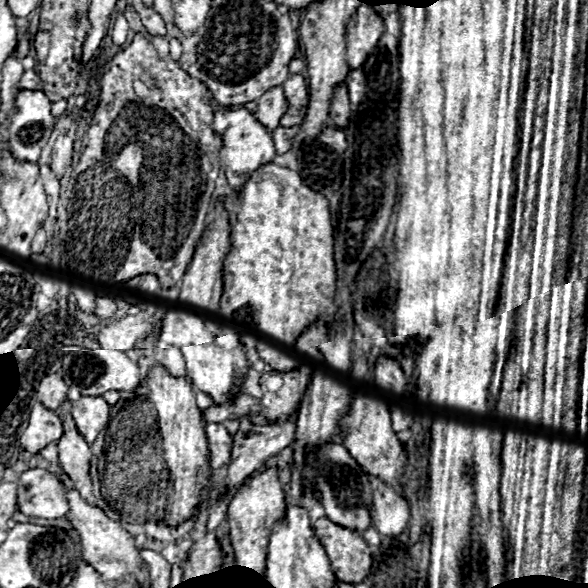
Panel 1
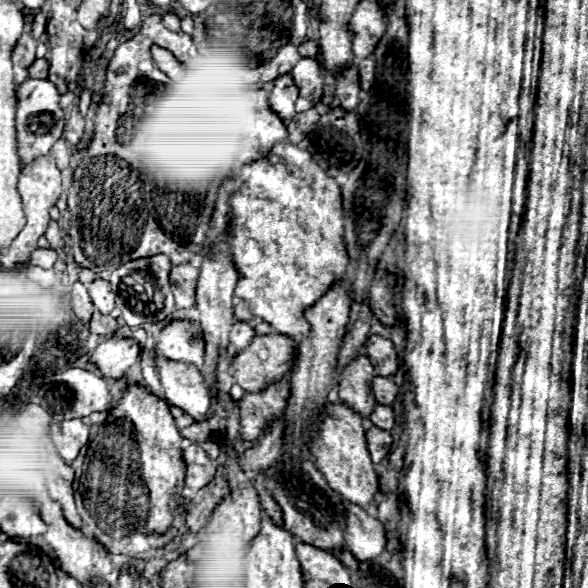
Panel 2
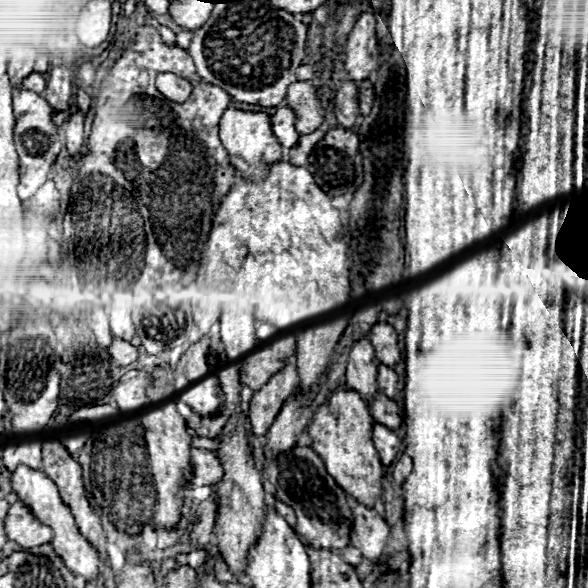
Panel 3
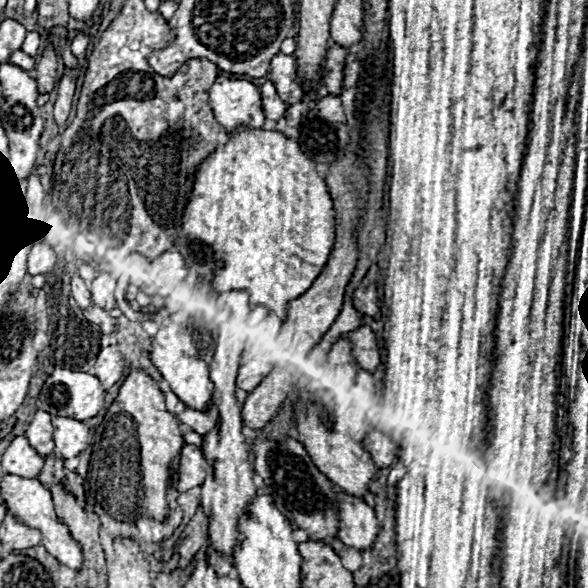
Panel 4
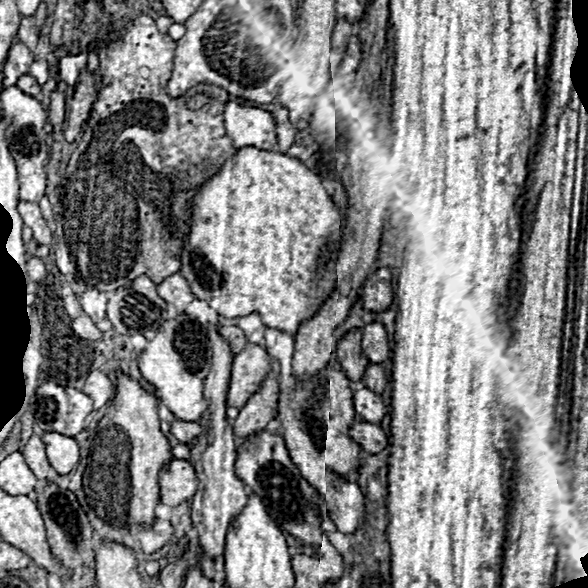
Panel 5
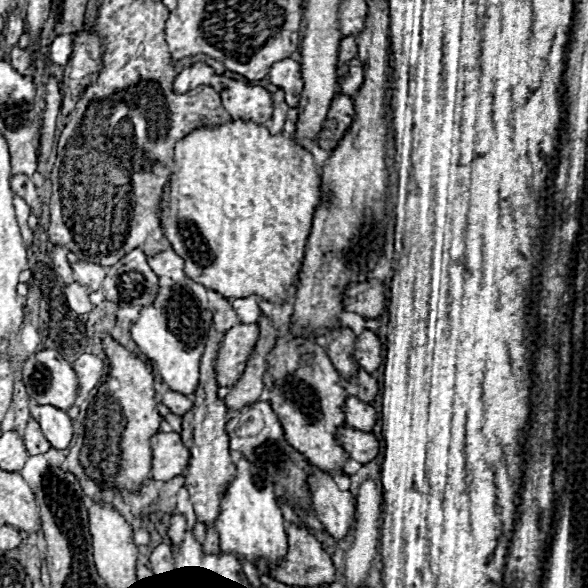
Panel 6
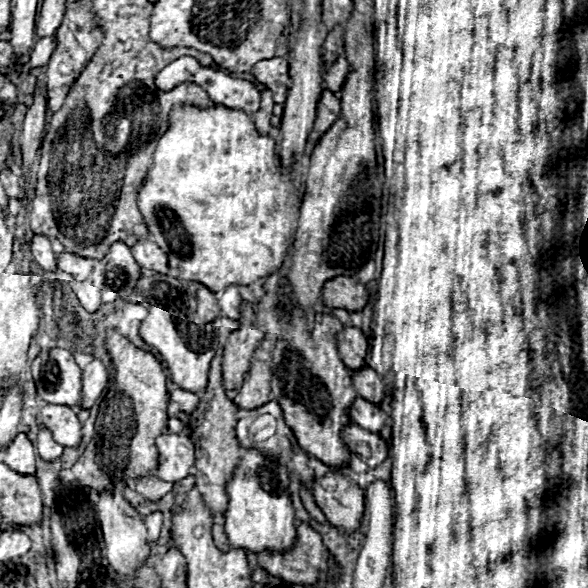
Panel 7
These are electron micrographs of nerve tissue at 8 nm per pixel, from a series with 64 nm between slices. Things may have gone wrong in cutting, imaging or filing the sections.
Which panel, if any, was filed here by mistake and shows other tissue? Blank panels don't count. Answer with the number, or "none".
none

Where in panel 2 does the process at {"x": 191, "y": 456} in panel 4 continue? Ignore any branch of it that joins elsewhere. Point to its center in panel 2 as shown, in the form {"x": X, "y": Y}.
{"x": 201, "y": 470}

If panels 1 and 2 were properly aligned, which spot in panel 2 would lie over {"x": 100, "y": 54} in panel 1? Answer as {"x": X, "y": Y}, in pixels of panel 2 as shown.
{"x": 114, "y": 43}

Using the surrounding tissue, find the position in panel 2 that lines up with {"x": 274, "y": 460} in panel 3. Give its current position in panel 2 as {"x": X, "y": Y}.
{"x": 262, "y": 457}

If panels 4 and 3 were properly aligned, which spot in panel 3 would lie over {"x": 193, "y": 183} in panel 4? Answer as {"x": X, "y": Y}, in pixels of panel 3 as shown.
{"x": 205, "y": 213}

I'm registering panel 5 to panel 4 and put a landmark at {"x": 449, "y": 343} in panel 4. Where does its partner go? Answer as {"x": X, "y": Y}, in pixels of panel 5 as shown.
{"x": 465, "y": 339}

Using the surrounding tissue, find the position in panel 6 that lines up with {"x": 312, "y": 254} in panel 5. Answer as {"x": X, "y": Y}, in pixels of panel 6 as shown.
{"x": 309, "y": 232}

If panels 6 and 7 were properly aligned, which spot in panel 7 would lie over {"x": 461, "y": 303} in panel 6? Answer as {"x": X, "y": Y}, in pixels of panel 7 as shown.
{"x": 448, "y": 299}

